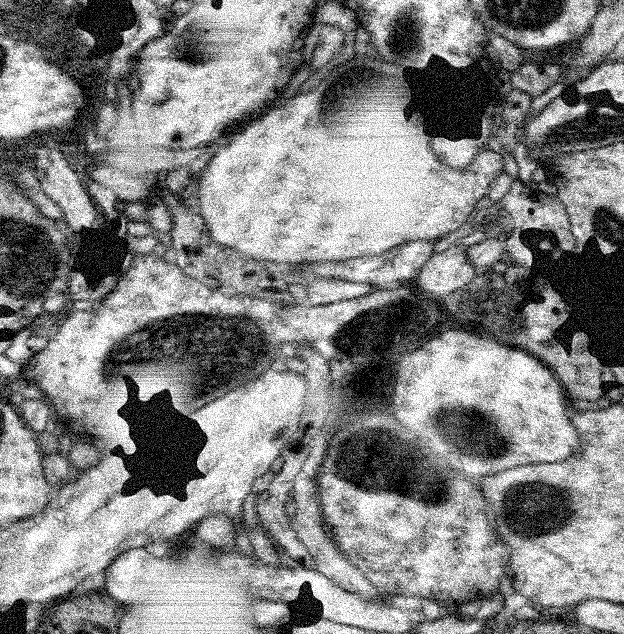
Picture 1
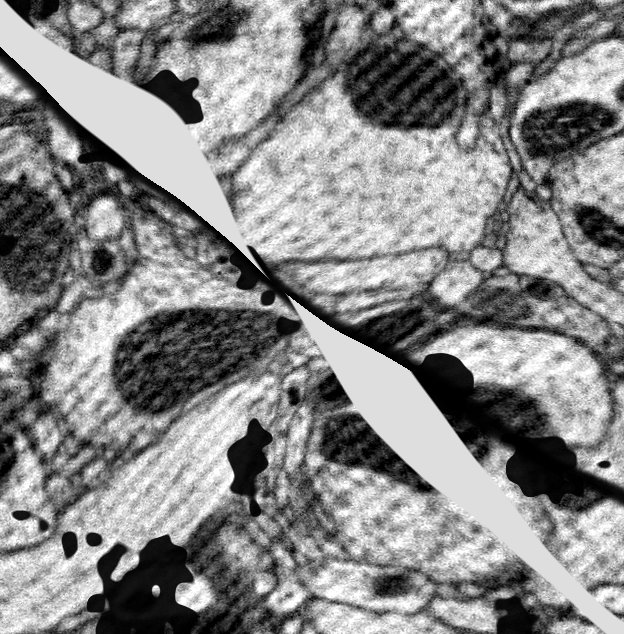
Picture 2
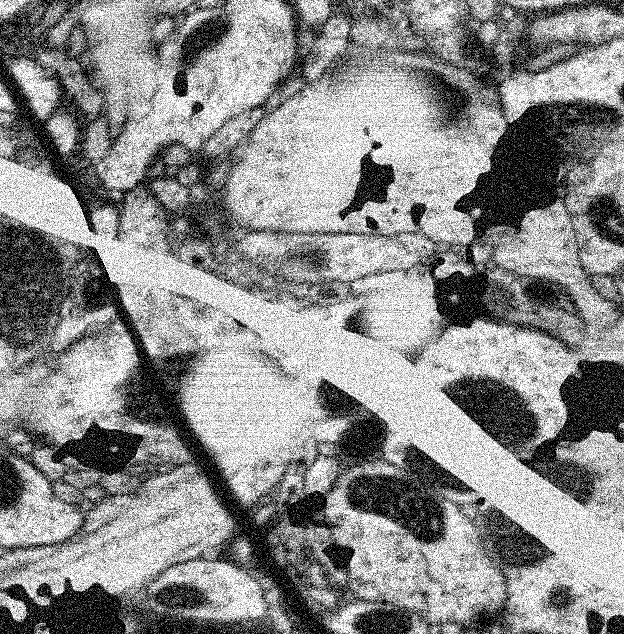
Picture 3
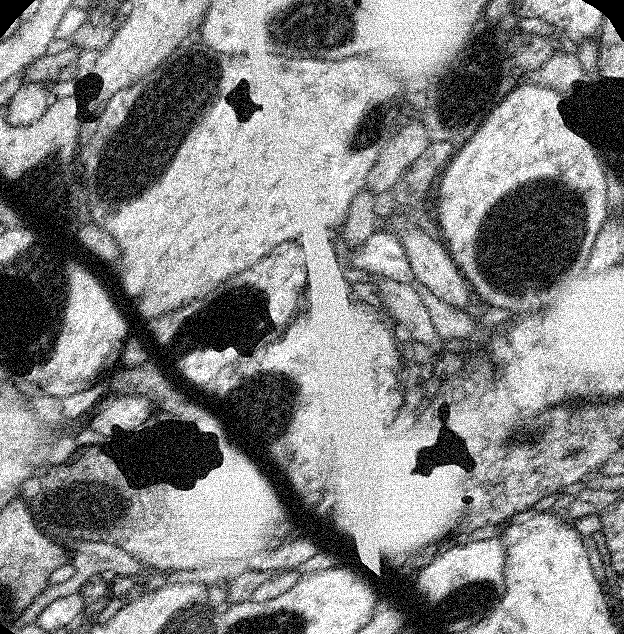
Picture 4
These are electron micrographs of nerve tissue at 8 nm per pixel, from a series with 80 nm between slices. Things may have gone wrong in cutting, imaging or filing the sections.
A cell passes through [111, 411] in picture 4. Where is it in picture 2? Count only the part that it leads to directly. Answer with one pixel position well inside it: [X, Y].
[105, 217]

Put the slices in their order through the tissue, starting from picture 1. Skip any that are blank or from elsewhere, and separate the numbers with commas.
1, 2, 3, 4

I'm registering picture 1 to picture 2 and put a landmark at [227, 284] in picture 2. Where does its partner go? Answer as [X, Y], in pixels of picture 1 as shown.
[207, 284]

